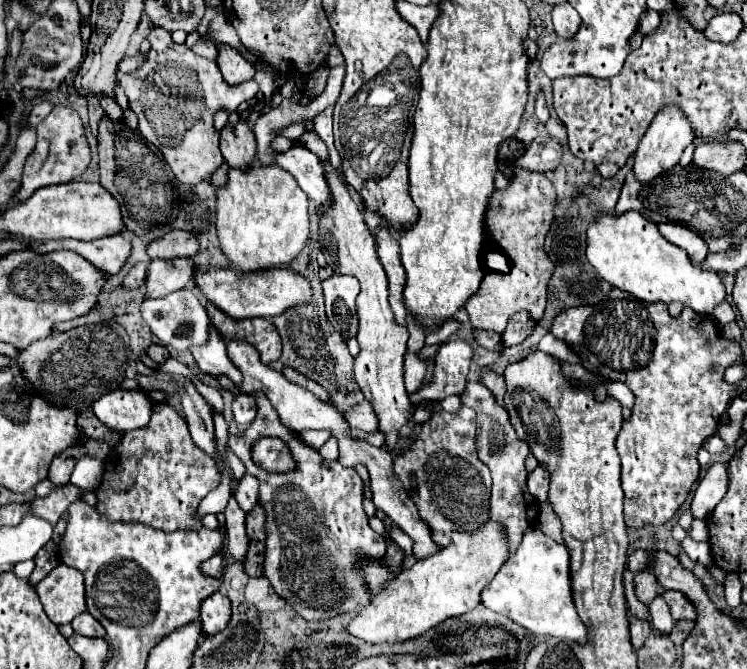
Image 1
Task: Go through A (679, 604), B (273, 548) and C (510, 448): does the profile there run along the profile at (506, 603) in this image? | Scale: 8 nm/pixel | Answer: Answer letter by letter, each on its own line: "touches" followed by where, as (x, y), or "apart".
A: apart
B: apart
C: touches (521, 538)

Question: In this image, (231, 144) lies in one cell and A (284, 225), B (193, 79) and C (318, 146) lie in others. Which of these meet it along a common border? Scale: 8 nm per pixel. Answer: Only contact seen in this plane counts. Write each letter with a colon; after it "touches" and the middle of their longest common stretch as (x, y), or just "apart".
A: touches (244, 168)
B: touches (219, 147)
C: apart

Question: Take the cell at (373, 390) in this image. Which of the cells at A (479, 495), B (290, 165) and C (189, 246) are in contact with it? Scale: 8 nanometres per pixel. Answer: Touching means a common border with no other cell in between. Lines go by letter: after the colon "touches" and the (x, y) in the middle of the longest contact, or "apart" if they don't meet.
A: touches (405, 449)
B: touches (327, 186)
C: apart

